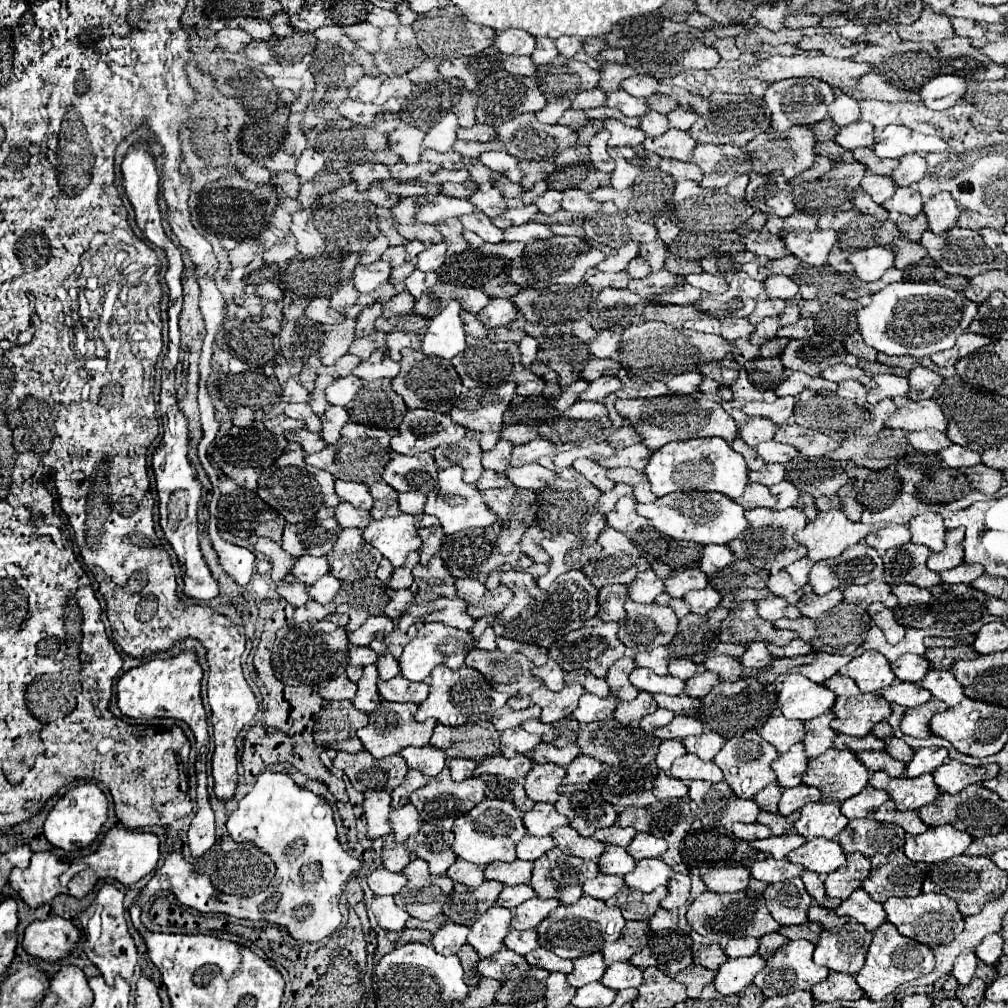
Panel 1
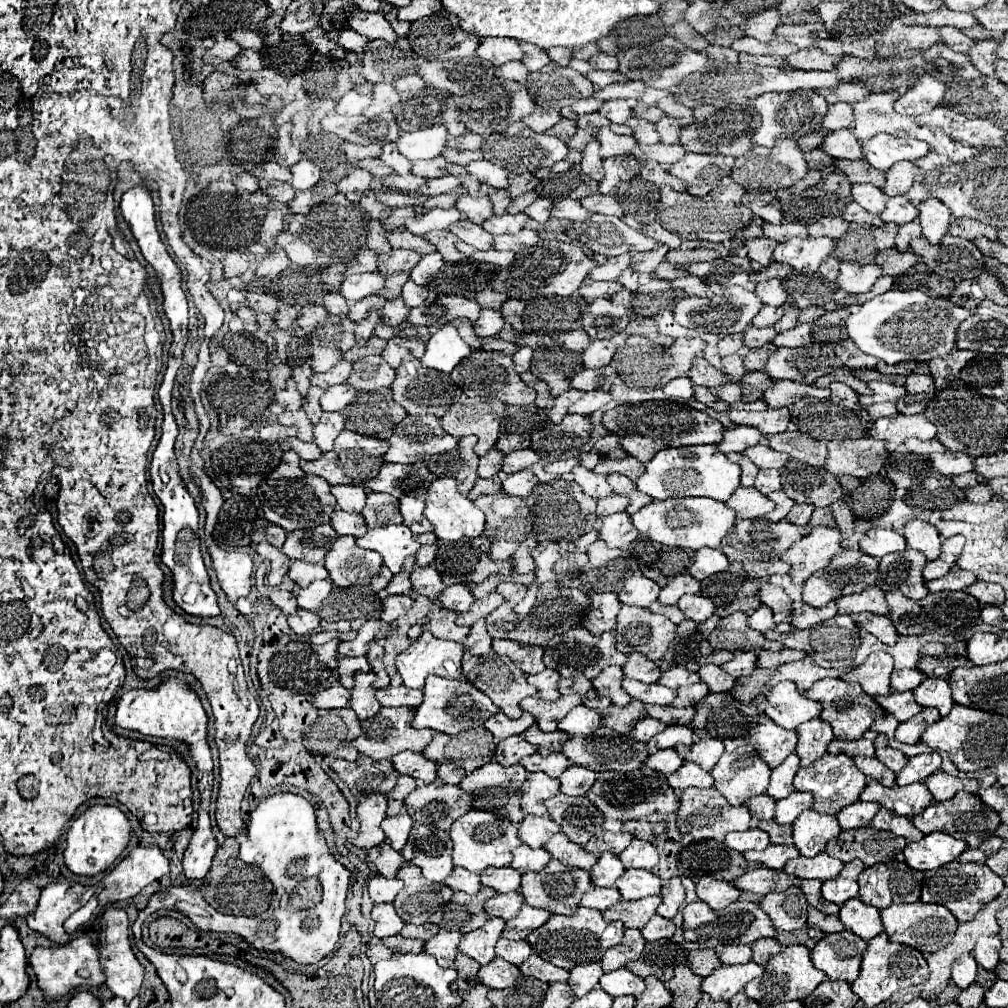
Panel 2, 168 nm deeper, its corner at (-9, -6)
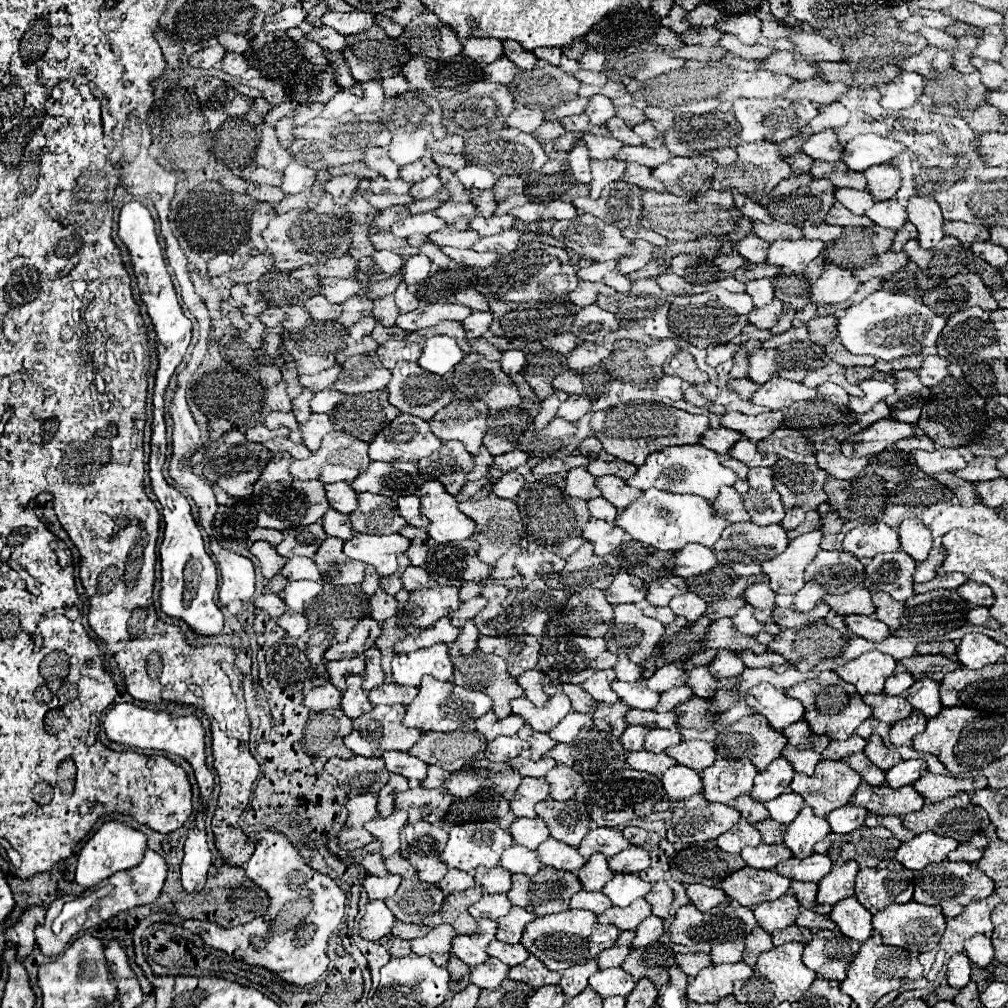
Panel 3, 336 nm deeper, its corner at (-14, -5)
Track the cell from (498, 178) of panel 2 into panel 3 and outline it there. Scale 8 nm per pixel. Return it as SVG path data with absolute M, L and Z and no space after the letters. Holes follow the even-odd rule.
M464 166L456 172L456 178L462 182L462 186L466 190L484 190L484 188L492 188L496 178L492 172L488 172L486 168L480 168L480 166Z

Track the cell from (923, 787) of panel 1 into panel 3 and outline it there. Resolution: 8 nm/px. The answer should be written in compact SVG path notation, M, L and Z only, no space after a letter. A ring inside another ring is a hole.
M862 782L854 796L850 796L850 804L866 808L870 814L894 814L898 818L908 812L920 810L924 806L924 798L914 792L912 786L902 786L898 790L890 786L870 786Z

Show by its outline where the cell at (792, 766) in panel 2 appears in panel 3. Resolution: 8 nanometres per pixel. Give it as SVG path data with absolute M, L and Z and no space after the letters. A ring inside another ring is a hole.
M778 758L778 760L770 762L768 768L758 772L758 776L754 778L754 788L752 788L750 796L758 802L772 800L788 788L792 776L794 776L792 766L784 758Z

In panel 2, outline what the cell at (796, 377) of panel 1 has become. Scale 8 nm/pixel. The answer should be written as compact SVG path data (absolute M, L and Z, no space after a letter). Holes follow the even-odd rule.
M775 381L771 389L765 391L763 399L769 407L789 407L803 397L829 397L829 389L819 389L815 385L805 385L797 381Z

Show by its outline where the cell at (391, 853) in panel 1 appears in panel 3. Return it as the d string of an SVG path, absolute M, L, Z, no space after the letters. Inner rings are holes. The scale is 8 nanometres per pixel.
M372 842L370 846L352 852L352 856L368 874L376 874L376 876L386 876L388 874L386 868L384 868L384 860L378 852L378 842Z

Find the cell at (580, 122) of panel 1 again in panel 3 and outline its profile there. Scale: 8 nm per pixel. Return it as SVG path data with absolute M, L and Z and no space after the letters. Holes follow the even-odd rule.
M544 122L540 124L536 130L534 130L534 136L540 140L540 142L552 142L556 140L560 134L564 134L564 128L560 122Z

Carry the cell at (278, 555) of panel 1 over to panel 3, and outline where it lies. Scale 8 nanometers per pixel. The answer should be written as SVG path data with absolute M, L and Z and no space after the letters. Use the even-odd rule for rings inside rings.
M254 542L252 546L250 546L250 552L258 558L258 562L260 562L260 566L262 566L262 576L264 578L272 578L274 574L278 574L280 570L282 570L282 566L284 566L284 558L270 546L270 544L266 544L266 542Z

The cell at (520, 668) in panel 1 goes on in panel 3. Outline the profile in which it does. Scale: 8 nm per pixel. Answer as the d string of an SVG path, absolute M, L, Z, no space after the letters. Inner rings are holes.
M480 650L454 658L454 680L452 684L474 688L478 692L486 692L494 700L492 712L498 718L510 716L510 702L522 696L522 688L518 682L506 672L506 662L500 656L484 654Z

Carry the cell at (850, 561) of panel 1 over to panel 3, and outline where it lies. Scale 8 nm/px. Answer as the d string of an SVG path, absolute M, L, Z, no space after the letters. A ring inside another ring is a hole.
M820 550L818 556L814 558L814 562L810 562L806 566L806 584L794 594L794 610L808 612L816 606L816 602L822 600L822 596L846 594L846 592L862 586L862 580L864 580L864 564L856 556L852 556L848 552L838 552L838 550L832 550L832 552Z

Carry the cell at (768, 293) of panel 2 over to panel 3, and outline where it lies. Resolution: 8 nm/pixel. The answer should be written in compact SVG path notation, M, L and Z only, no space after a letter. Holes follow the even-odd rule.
M752 280L746 284L744 292L752 296L754 308L762 308L774 300L774 288L772 288L770 280Z

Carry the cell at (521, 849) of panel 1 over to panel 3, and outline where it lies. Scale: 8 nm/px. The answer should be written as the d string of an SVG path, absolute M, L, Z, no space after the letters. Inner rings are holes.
M514 844L514 846L506 848L506 852L502 852L500 866L506 868L510 874L520 872L520 874L526 874L526 876L534 876L542 868L542 864L536 858L536 852L522 848L518 844Z

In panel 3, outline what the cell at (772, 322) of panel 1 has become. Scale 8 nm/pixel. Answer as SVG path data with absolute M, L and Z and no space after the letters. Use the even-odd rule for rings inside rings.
M746 324L744 330L742 330L742 342L748 342L748 340L764 342L764 340L770 340L770 338L772 338L770 330L760 330L760 328L752 326L752 324Z

